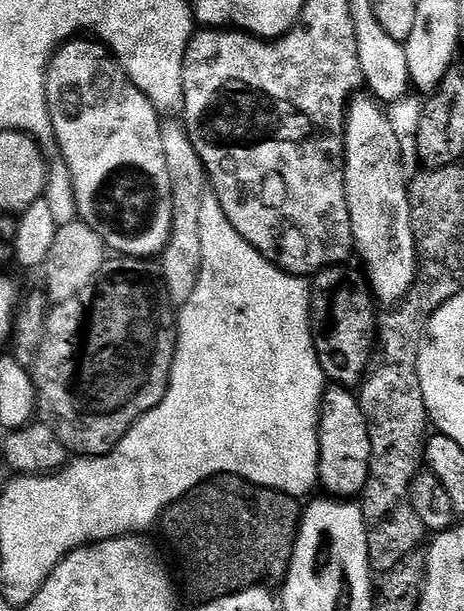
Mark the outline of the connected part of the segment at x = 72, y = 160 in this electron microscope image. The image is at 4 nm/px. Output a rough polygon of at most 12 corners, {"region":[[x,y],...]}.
{"region":[[98,40],[47,66],[78,221],[151,260],[173,204],[160,111]]}

